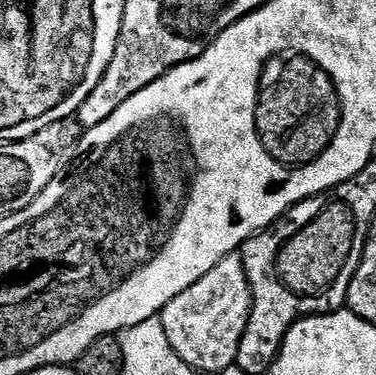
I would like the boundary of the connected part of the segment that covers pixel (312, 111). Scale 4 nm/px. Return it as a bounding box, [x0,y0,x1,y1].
[256,52,342,168]

